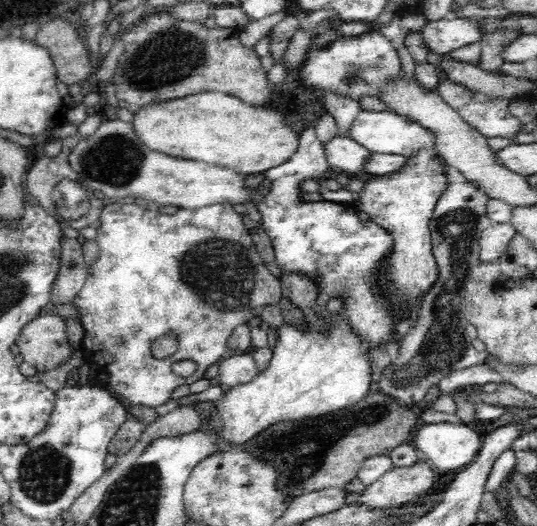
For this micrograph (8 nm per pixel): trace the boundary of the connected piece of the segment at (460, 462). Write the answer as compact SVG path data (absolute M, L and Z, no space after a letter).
M423 423L410 442L435 469L456 471L466 467L481 449L480 435L465 423Z

